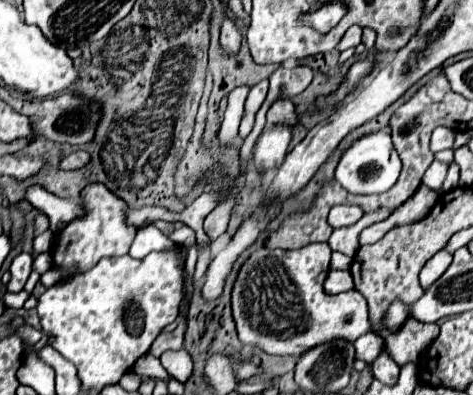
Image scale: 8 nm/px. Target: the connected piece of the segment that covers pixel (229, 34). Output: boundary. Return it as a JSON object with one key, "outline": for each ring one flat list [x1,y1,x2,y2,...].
{"outline":[[225,17,221,21,221,47,227,53,235,53,239,49,239,45,241,45,241,39,243,37,241,37,241,31,237,29,235,21,229,19,229,17]]}

